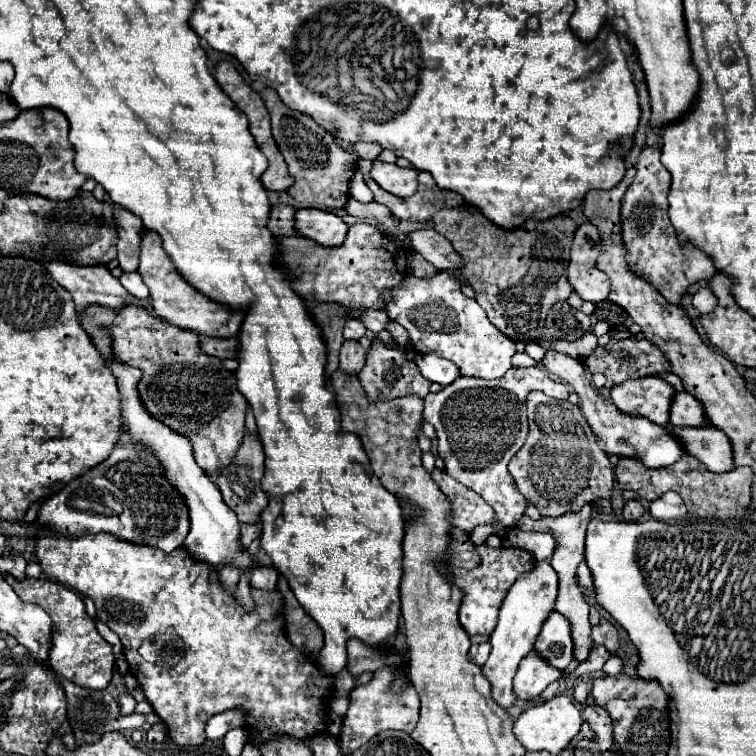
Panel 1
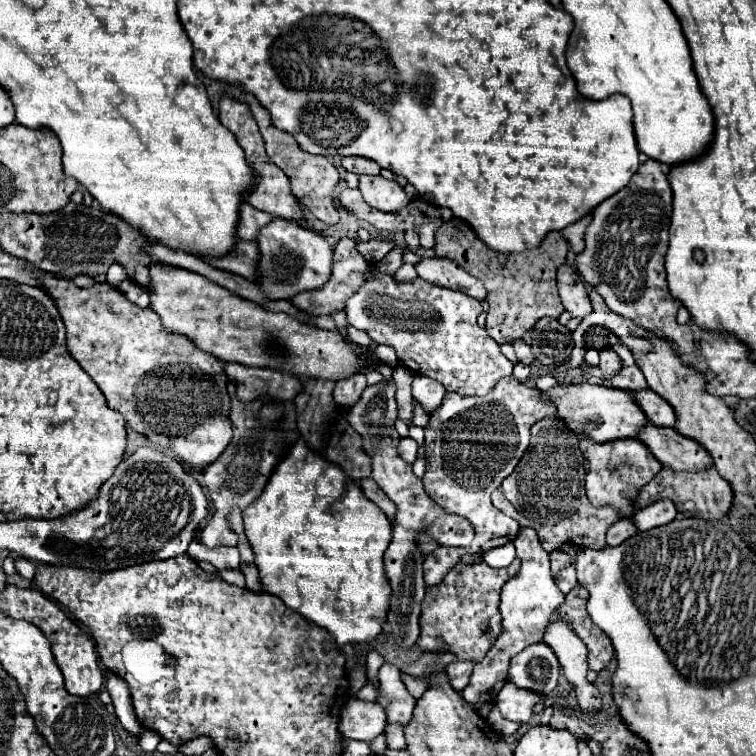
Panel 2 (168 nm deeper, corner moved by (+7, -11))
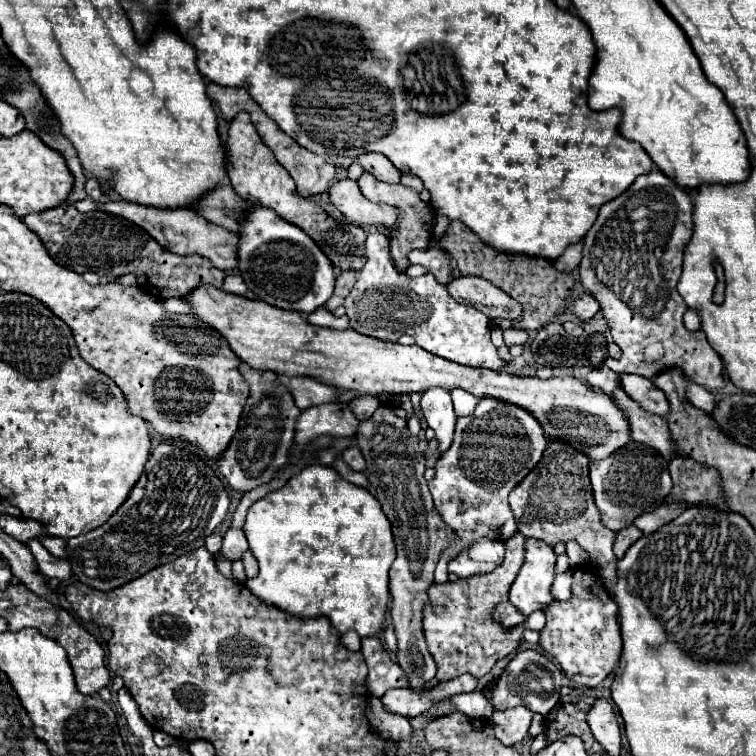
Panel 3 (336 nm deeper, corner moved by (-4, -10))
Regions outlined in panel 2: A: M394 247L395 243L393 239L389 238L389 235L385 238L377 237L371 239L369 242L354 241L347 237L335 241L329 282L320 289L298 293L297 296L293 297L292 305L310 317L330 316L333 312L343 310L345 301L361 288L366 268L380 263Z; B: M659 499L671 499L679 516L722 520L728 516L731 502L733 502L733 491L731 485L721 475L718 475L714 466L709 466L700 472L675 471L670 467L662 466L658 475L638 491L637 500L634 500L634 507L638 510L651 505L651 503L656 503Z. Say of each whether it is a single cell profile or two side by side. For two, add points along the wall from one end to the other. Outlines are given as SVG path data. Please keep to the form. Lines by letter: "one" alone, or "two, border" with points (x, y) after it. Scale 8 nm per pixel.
A: two, border (356, 241), (356, 250), (371, 264)
B: one

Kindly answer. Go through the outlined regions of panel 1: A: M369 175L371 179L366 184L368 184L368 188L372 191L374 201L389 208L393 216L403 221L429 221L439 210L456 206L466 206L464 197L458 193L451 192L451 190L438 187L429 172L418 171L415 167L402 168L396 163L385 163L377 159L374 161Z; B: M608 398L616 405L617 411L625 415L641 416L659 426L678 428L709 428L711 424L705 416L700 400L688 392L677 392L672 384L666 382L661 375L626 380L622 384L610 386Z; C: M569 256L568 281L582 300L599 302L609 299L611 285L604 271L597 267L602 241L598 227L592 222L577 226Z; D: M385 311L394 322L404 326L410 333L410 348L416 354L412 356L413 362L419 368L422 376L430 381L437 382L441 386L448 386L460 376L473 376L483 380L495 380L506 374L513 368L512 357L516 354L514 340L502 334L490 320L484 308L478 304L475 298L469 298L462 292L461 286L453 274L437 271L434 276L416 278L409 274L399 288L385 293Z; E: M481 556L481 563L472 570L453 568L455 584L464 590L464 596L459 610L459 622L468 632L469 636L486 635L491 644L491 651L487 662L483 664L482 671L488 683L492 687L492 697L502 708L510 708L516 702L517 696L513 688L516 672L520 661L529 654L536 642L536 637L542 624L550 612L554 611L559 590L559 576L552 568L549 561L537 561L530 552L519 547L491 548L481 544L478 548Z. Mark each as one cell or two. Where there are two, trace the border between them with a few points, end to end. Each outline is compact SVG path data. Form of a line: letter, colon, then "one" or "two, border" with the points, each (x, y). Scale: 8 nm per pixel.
A: two, border (419, 171), (416, 177), (416, 189), (406, 197), (393, 195), (371, 179)
B: two, border (676, 391), (671, 399), (668, 410), (670, 425)
C: one
D: two, border (416, 353), (431, 353), (447, 358), (459, 369), (461, 375)
E: two, border (537, 561), (531, 570), (523, 574), (509, 588), (499, 605), (497, 622), (490, 636)

